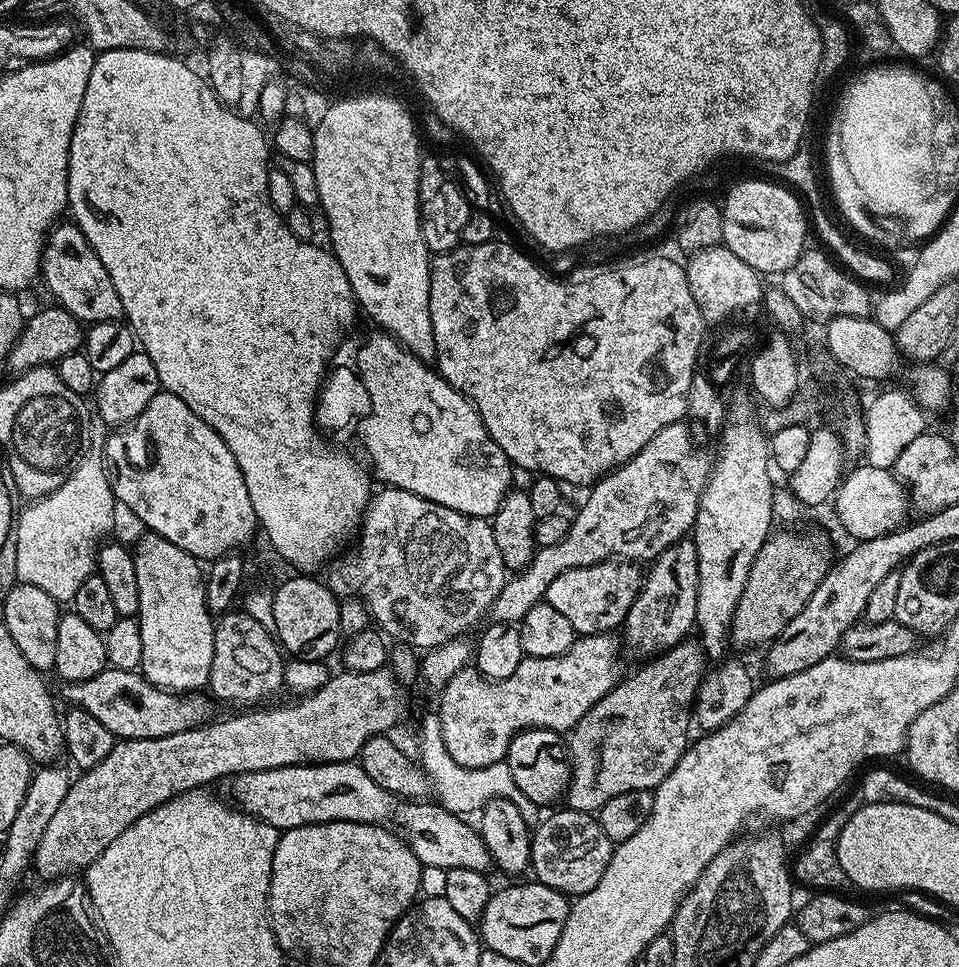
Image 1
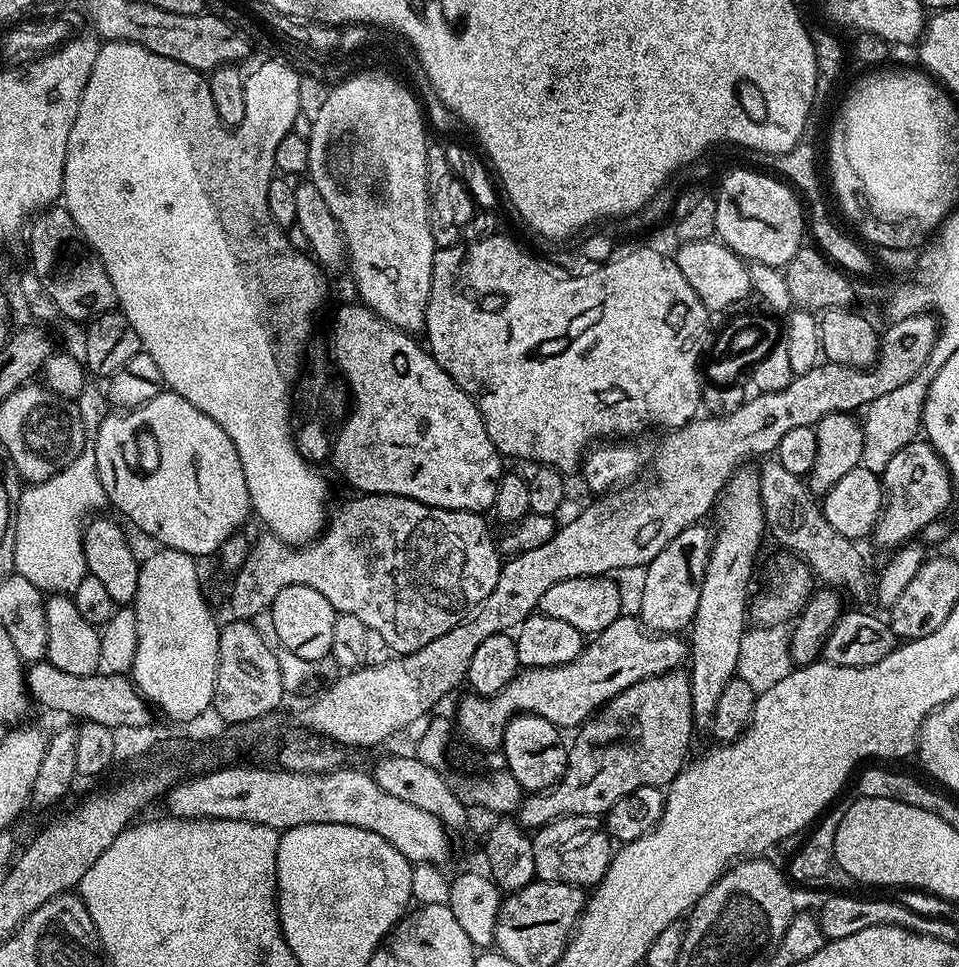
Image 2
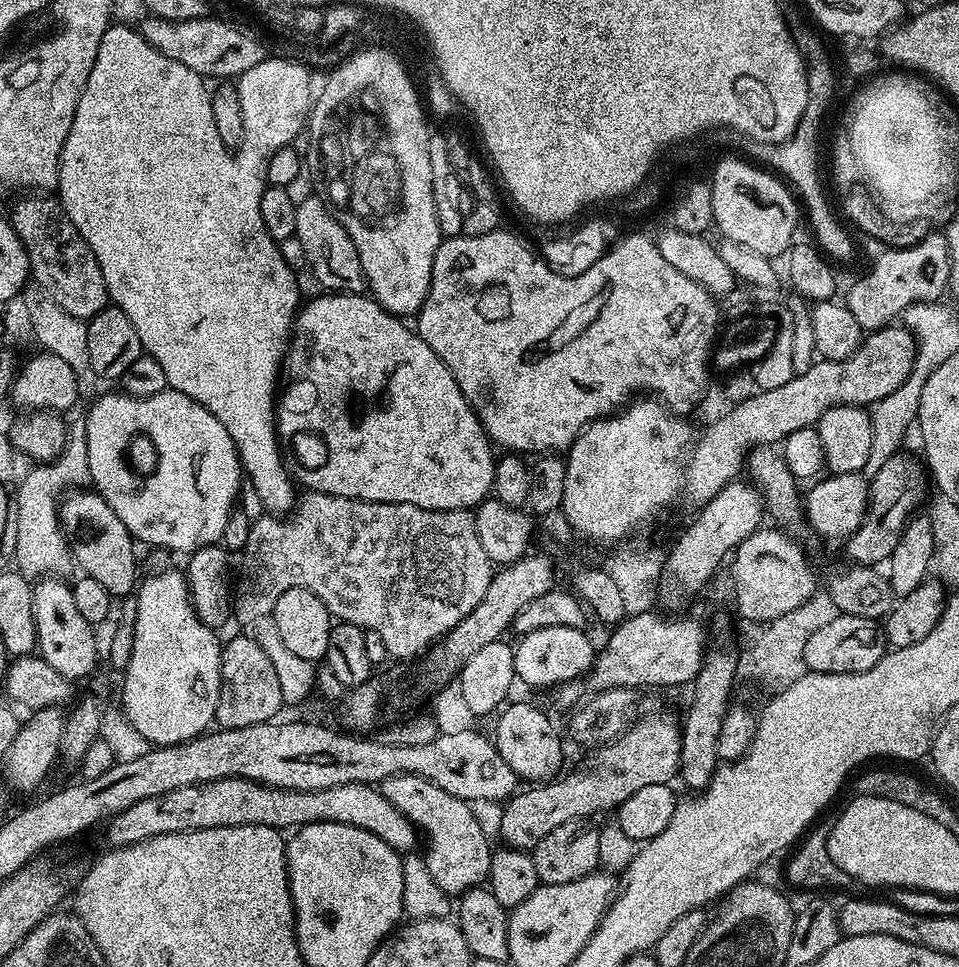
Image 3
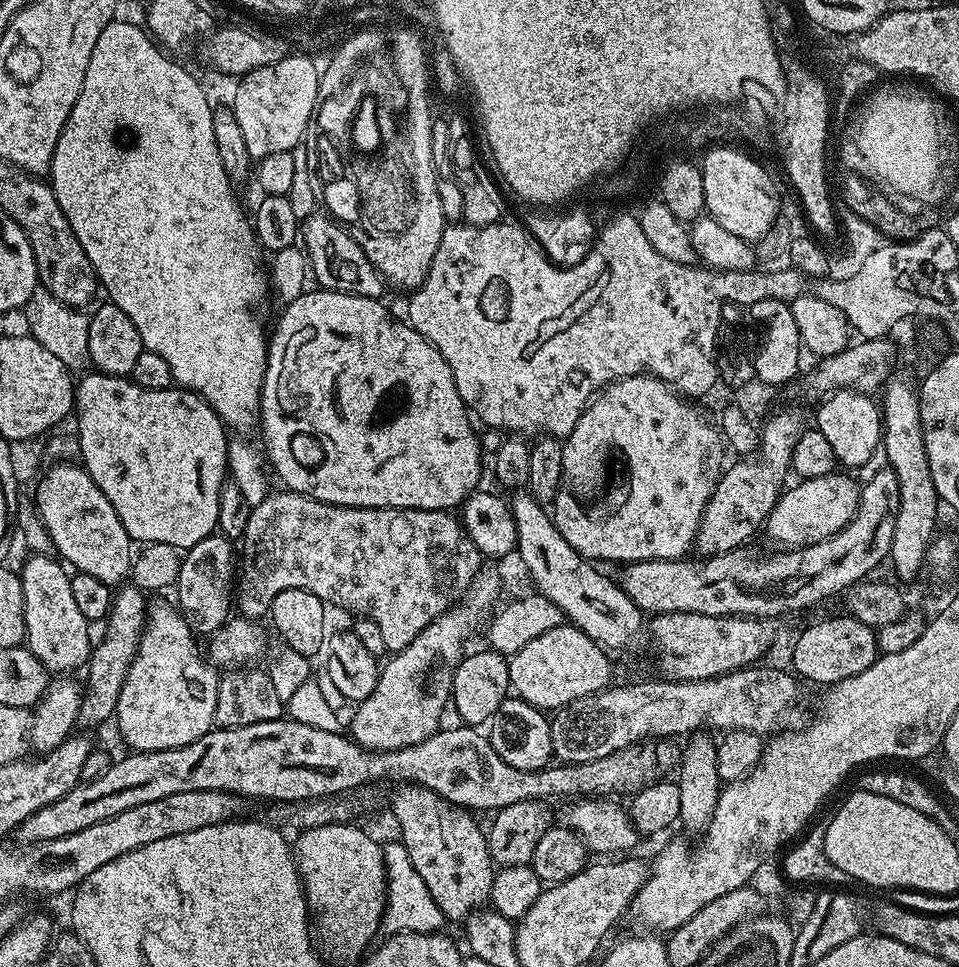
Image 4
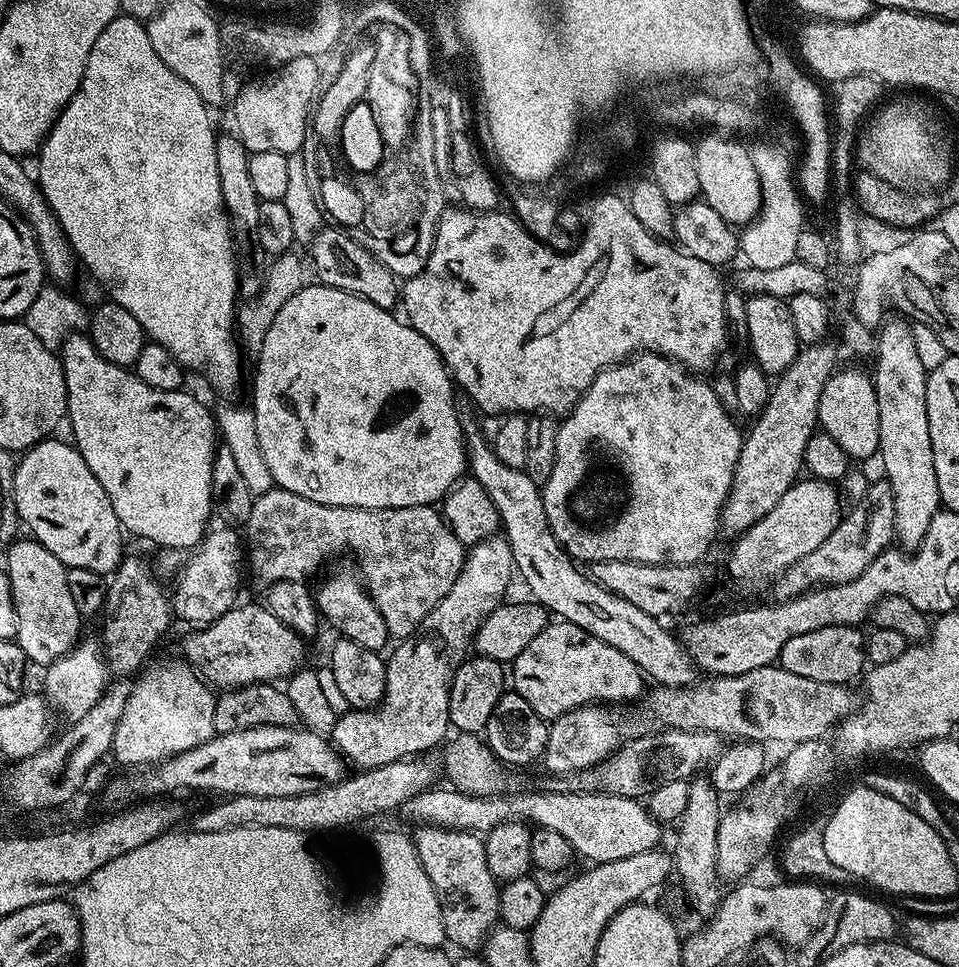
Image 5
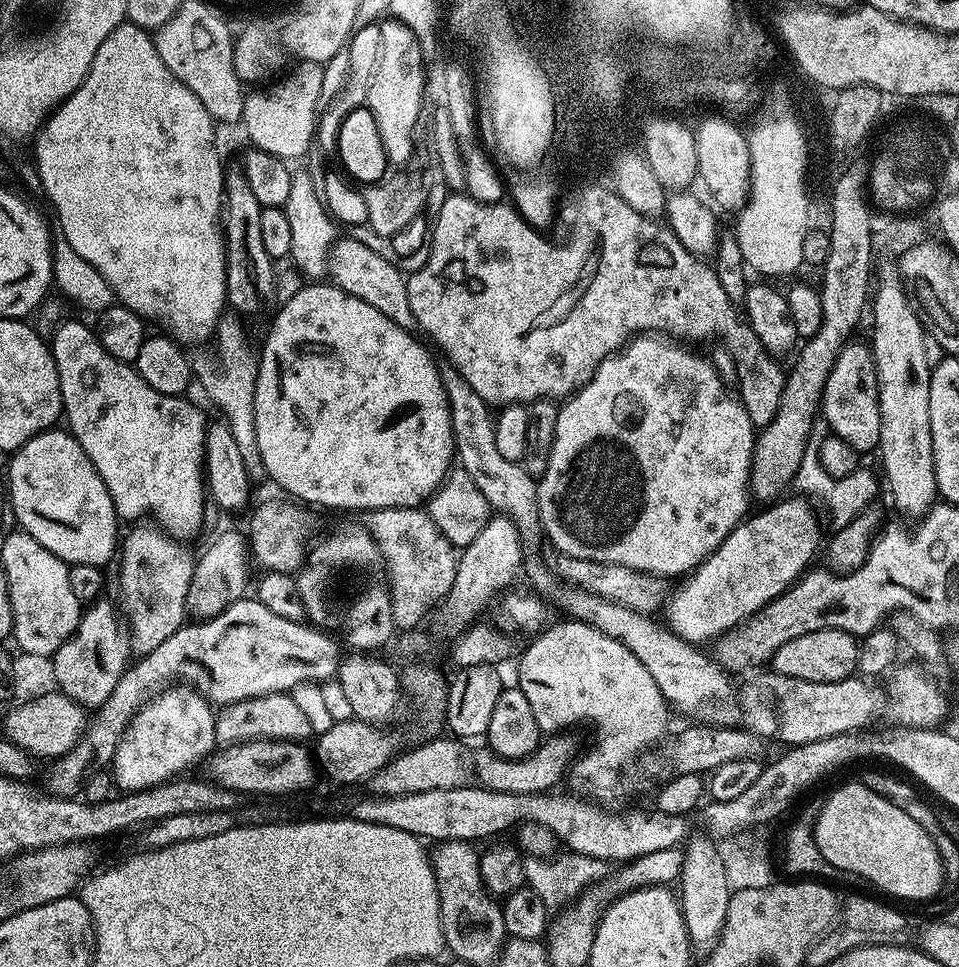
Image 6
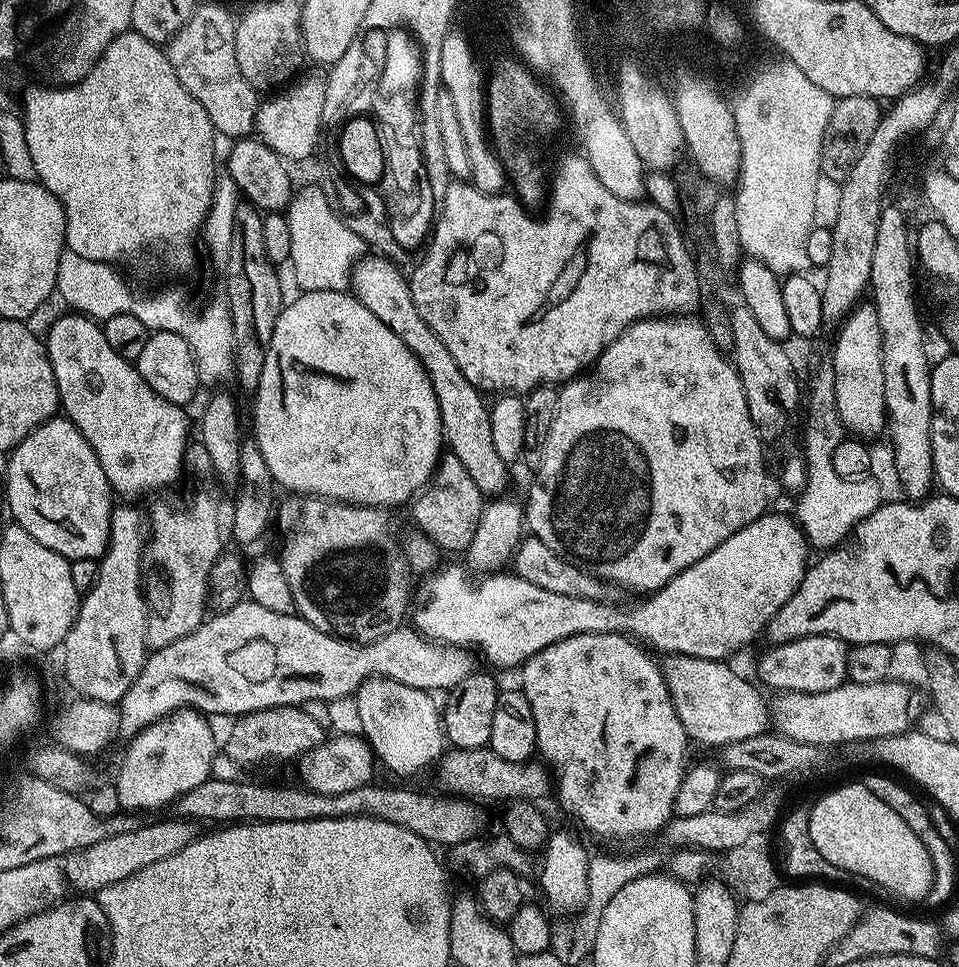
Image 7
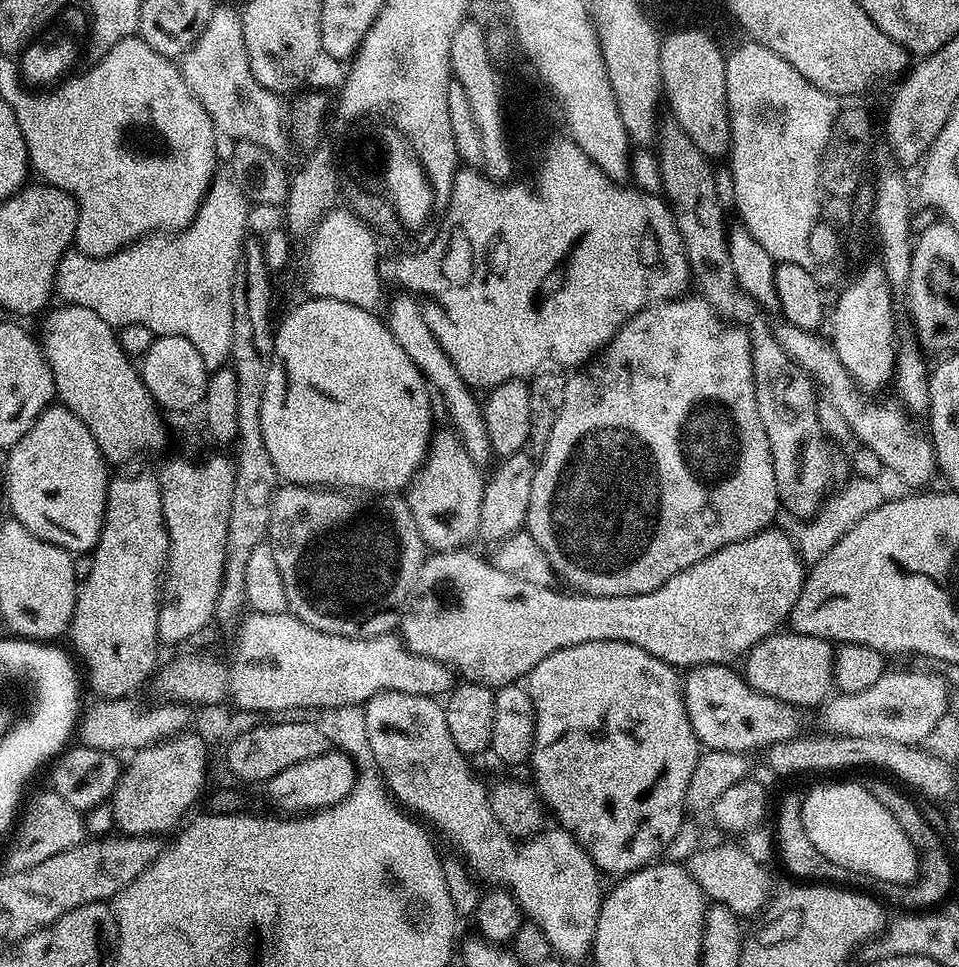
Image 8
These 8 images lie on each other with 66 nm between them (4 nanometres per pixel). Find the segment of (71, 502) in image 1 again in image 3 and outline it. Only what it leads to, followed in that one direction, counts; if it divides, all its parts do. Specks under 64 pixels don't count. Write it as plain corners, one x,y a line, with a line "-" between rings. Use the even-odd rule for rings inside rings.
76,418
69,423
67,442
60,455
51,462
32,467
34,469
21,477
15,489
17,492
14,492
14,515
18,531
13,559
17,569
31,580
64,576
72,567
71,547
60,524
59,500
65,490
85,487
91,481
83,422
83,419

